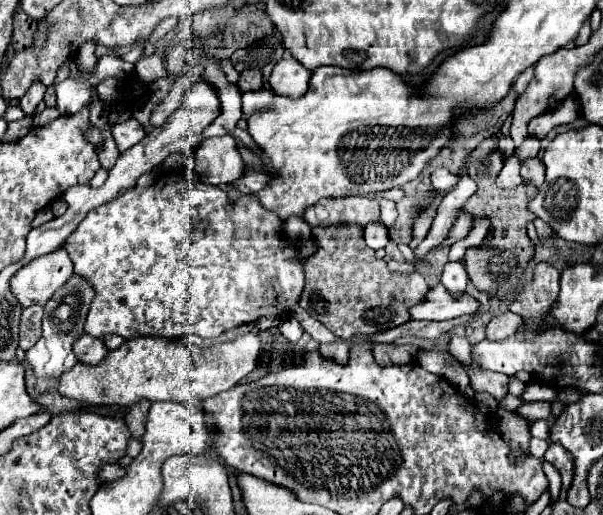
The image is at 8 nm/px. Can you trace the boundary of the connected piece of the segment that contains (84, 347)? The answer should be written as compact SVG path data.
M82 334L76 342L74 342L74 354L78 356L80 362L86 364L98 364L104 356L106 356L106 346L102 344L100 338L92 338L90 334Z

